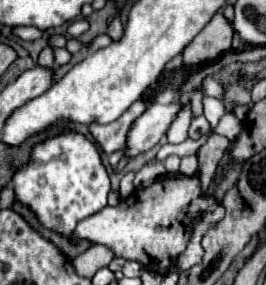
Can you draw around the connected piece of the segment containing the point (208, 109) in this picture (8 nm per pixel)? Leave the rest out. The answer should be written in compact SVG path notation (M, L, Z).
M205 96L205 98L203 98L203 108L205 108L205 118L209 120L211 128L217 128L219 120L227 114L225 104L223 104L221 100L217 100L217 98L209 98L209 96Z

